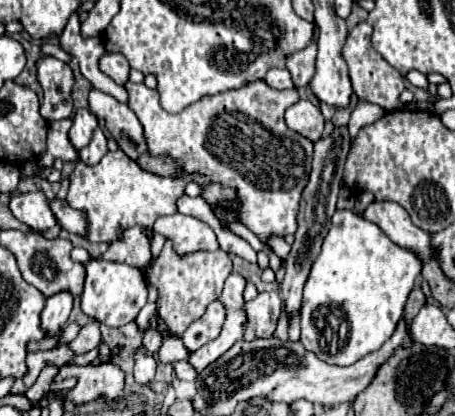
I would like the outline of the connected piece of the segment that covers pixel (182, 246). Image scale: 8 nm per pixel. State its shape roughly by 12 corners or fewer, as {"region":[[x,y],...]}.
{"region":[[163,215],[153,231],[177,253],[219,249],[213,229],[193,215]]}

